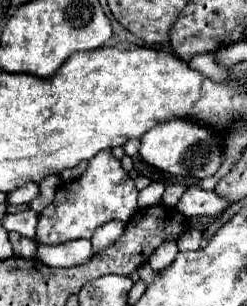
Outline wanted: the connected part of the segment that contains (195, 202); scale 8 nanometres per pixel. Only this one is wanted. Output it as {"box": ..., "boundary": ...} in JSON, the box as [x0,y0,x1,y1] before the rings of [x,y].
{"box":[179,186,231,218],"boundary":[[[197,186],[187,188],[179,200],[179,212],[187,214],[187,218],[217,216],[229,206],[231,202],[227,198],[221,198],[213,190],[201,190]]]}

